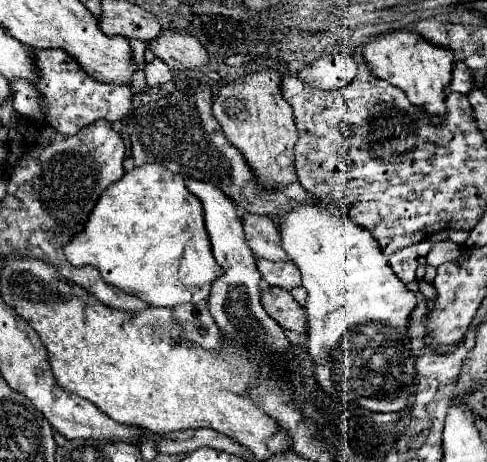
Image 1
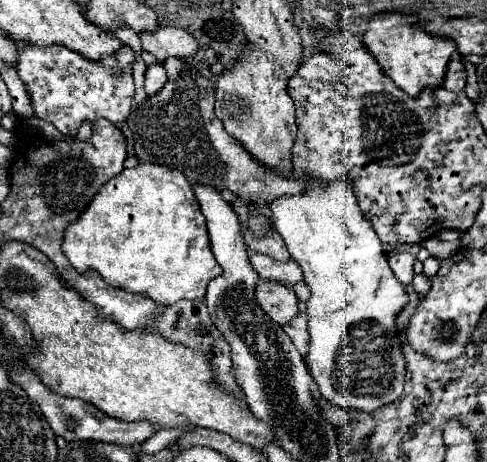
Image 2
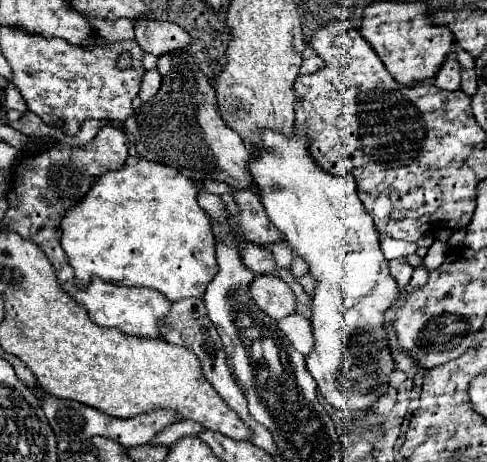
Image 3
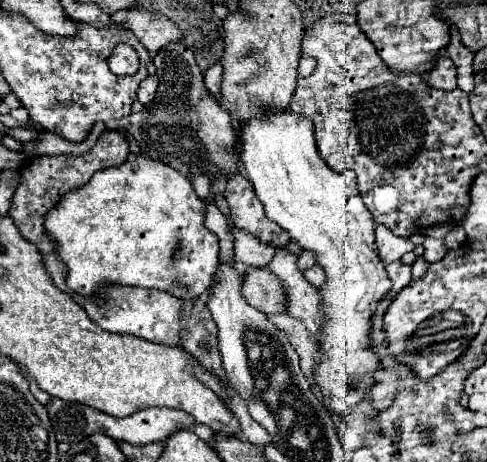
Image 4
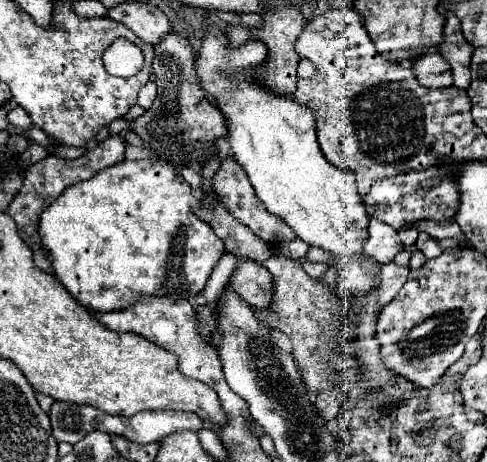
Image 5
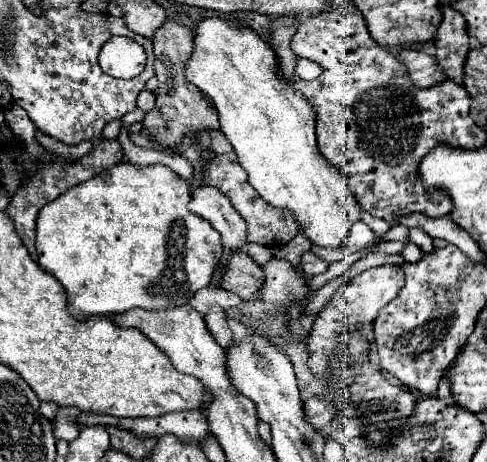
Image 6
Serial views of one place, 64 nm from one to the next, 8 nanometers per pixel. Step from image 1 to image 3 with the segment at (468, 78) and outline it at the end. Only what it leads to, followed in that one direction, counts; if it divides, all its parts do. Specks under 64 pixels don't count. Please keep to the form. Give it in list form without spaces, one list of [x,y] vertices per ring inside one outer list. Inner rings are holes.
[[[450,54],[444,64],[440,66],[438,74],[434,76],[434,86],[442,88],[442,90],[458,90],[460,88],[460,66],[454,58],[454,54]]]

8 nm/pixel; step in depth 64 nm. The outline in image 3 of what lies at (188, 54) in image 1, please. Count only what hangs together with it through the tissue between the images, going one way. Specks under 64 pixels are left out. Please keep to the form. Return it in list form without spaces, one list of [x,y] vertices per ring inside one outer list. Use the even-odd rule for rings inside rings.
[[[140,18],[132,20],[136,42],[144,52],[150,52],[154,56],[172,52],[172,50],[184,50],[190,44],[190,36],[172,22],[162,22],[156,18]]]

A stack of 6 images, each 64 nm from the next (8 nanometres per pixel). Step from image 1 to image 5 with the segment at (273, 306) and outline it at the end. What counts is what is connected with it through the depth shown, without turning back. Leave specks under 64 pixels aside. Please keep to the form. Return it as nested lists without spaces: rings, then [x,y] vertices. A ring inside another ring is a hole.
[[[240,258],[228,284],[228,290],[234,290],[244,302],[254,308],[268,308],[272,300],[272,276],[270,272],[254,260]]]

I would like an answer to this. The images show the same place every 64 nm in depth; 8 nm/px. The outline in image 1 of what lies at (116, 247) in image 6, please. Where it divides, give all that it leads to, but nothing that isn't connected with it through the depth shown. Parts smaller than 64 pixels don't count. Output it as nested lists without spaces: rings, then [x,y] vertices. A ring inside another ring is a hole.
[[[144,164],[126,172],[120,180],[106,188],[96,206],[84,224],[84,232],[72,236],[64,246],[66,260],[72,266],[94,266],[100,270],[102,278],[124,290],[126,294],[140,296],[140,300],[152,306],[168,306],[182,302],[200,302],[208,298],[210,284],[222,274],[222,268],[216,264],[210,248],[210,238],[204,228],[204,214],[200,200],[186,188],[182,176],[168,172],[160,164]]]

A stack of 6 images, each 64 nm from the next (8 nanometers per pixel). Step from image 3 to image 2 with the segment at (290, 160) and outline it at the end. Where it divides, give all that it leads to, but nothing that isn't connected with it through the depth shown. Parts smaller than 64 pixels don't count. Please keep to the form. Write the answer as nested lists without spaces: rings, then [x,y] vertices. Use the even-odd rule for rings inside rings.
[[[294,166],[290,172],[282,172],[282,176],[286,180],[300,182],[304,188],[302,194],[276,198],[272,204],[268,204],[268,210],[272,214],[274,230],[284,238],[290,256],[302,266],[304,280],[312,292],[306,310],[310,332],[310,352],[306,362],[310,374],[316,380],[320,394],[336,406],[350,406],[364,412],[382,408],[398,400],[404,392],[404,382],[396,382],[402,380],[406,362],[398,346],[400,342],[396,336],[394,316],[408,302],[406,290],[392,274],[384,246],[380,244],[376,232],[372,232],[372,224],[368,224],[368,218],[358,210],[360,206],[356,206],[356,196],[352,192],[350,180],[324,184],[318,178],[296,172]]]

